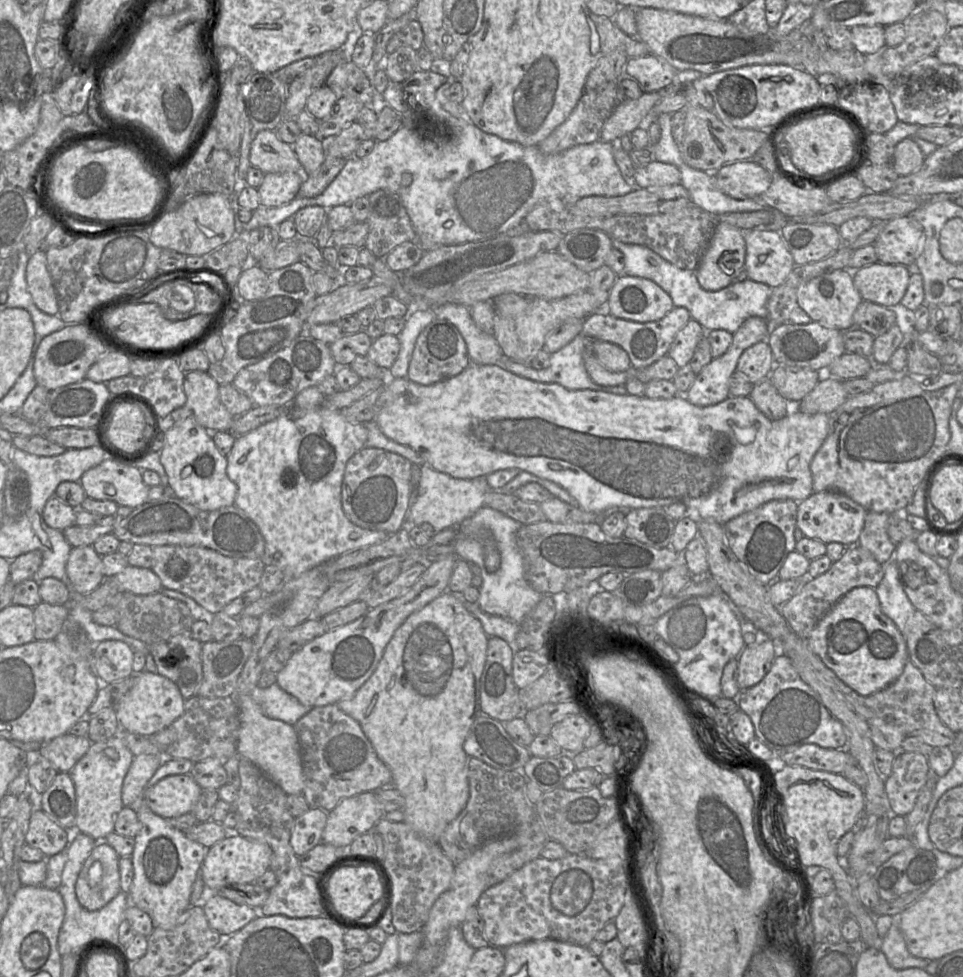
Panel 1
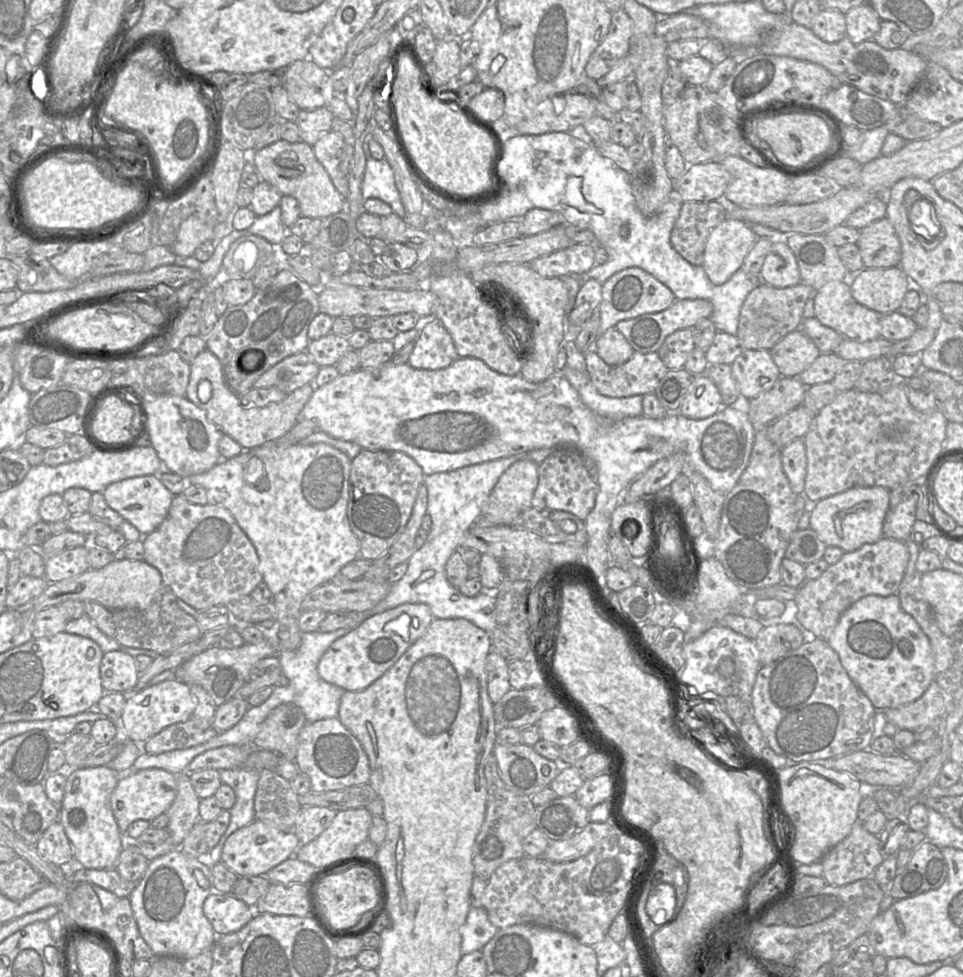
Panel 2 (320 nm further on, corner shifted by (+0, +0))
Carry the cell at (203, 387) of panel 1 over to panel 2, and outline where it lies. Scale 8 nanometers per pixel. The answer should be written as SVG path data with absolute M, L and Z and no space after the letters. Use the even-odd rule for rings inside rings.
M208 349L203 350L190 364L190 379L185 397L206 412L208 420L219 430L238 442L244 450L260 447L288 433L298 421L313 389L306 384L288 394L279 403L265 407L244 408L239 396L228 386L220 360Z

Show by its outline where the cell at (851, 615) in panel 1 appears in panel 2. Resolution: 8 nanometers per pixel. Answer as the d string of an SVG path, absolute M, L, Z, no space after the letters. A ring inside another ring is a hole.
M897 594L859 599L842 614L825 639L838 654L848 676L877 711L916 701L935 680L935 657L929 639L902 609Z

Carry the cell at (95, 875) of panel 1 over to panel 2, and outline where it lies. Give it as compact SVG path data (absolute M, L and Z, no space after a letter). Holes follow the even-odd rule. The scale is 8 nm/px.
M159 769L131 770L123 774L110 797L110 805L120 832L126 835L128 827L137 820L151 822L166 813L177 795L177 776Z

